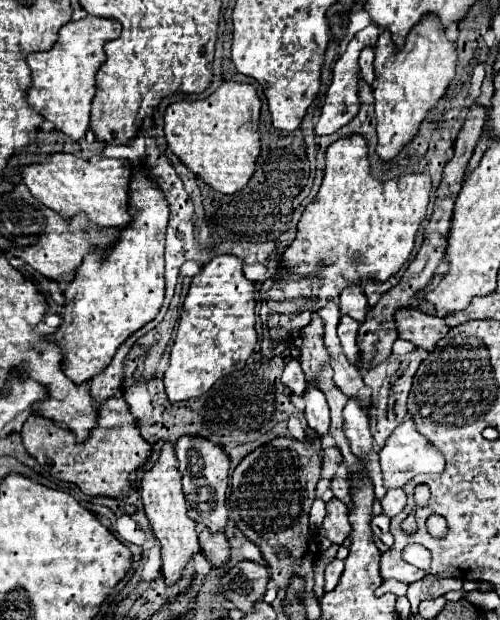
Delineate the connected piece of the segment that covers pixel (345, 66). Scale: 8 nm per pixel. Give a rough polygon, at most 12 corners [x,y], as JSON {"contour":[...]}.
{"contour":[[375,24],[357,32],[333,68],[317,134],[333,134],[357,116],[359,54],[375,48]]}

